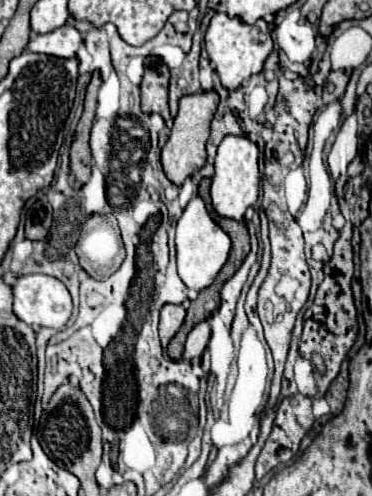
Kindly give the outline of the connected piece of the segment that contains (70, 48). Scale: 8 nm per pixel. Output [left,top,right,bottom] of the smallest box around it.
[26,25,82,57]

